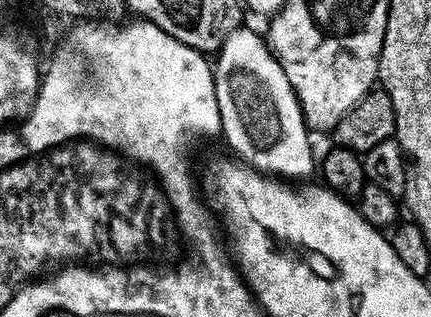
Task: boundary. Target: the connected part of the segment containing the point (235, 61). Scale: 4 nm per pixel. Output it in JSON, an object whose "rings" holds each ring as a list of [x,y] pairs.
{"rings":[[[240,26],[222,43],[213,61],[214,89],[216,102],[220,110],[222,123],[221,135],[226,136],[226,142],[241,163],[255,168],[256,171],[270,178],[289,178],[298,182],[301,176],[315,171],[316,156],[310,149],[311,133],[306,127],[306,119],[302,116],[302,108],[298,104],[296,94],[280,66],[280,62],[270,51],[269,43],[261,35],[258,36],[247,26]]]}

